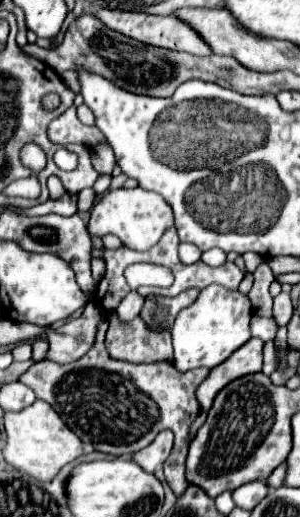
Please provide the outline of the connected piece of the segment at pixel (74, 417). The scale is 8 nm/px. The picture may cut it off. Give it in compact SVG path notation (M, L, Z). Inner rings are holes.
M101 320L97 324L95 344L85 356L65 366L51 360L35 362L19 378L19 382L29 386L37 398L51 404L51 408L81 438L83 444L111 456L131 456L151 444L161 430L173 430L175 446L171 458L165 462L165 480L175 496L181 496L189 486L185 480L189 426L199 414L195 390L207 378L209 368L177 372L177 368L165 362L131 364L113 360L103 346L105 332L107 320Z

